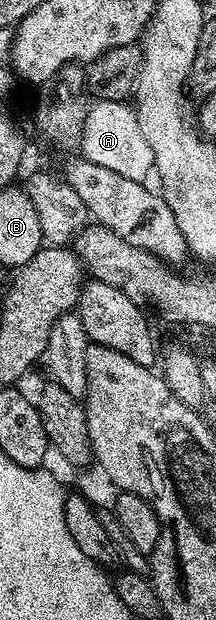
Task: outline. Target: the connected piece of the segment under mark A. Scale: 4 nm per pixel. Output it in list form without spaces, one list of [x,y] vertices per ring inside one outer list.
[[[98,99],[95,106],[91,106],[85,113],[84,130],[81,133],[81,144],[79,147],[82,157],[91,160],[92,163],[99,164],[100,167],[108,168],[111,172],[123,176],[124,179],[145,182],[148,174],[153,170],[154,157],[151,148],[148,147],[147,140],[140,131],[136,111],[125,102],[103,101]]]

